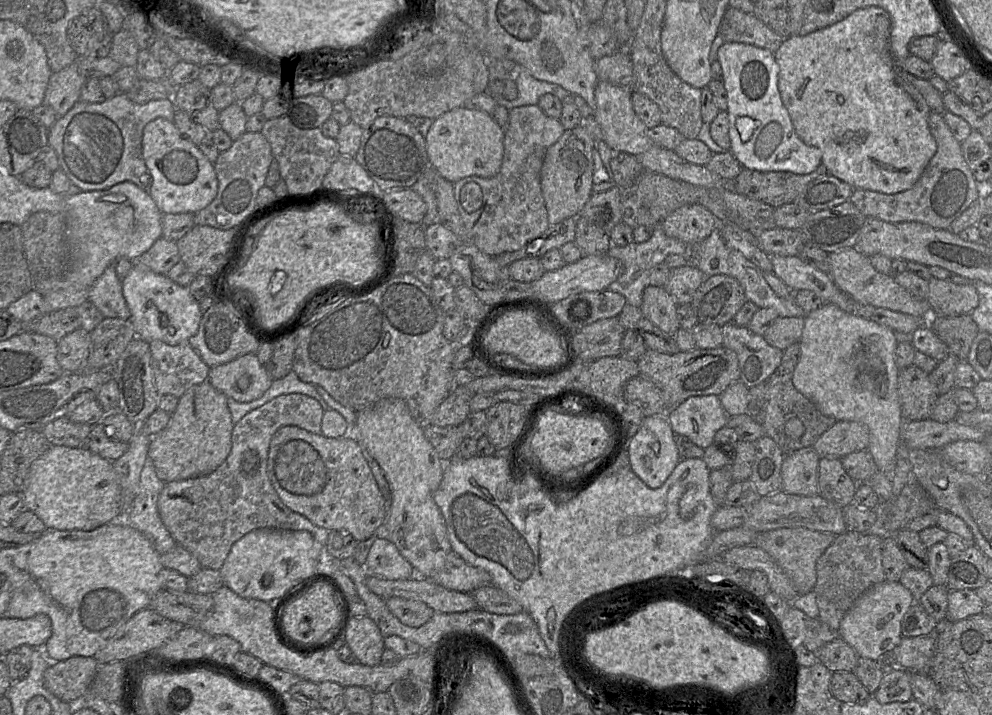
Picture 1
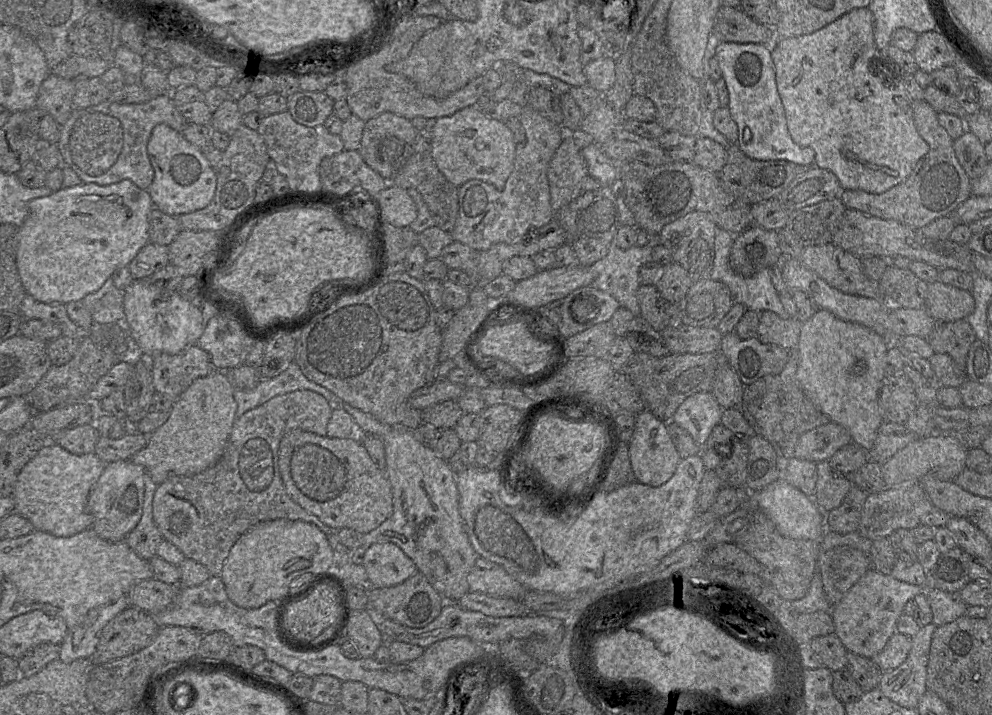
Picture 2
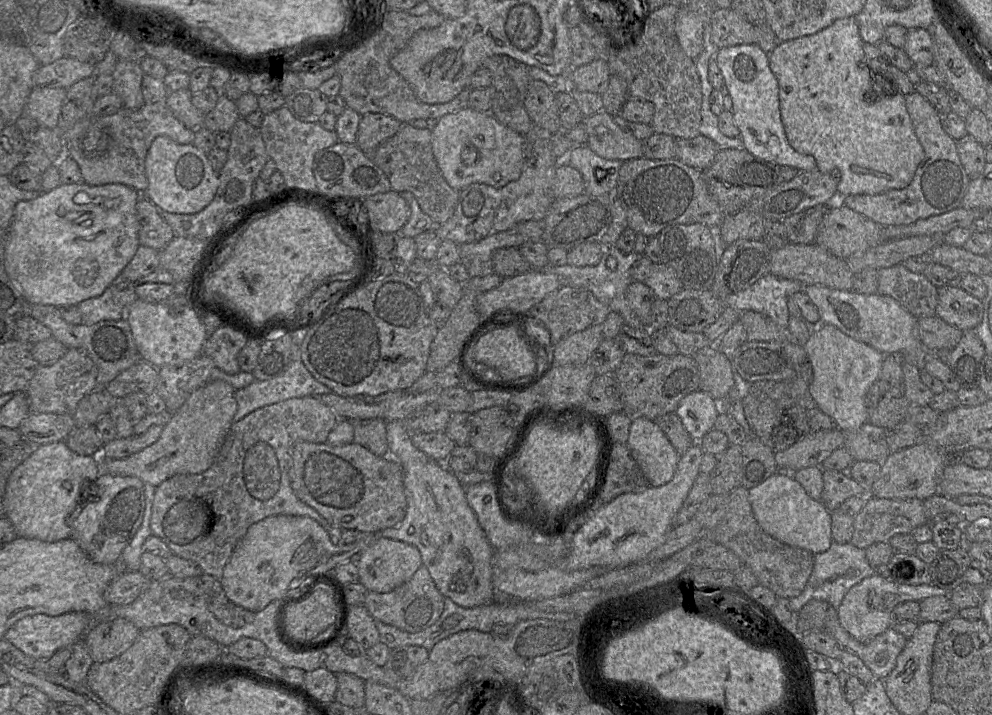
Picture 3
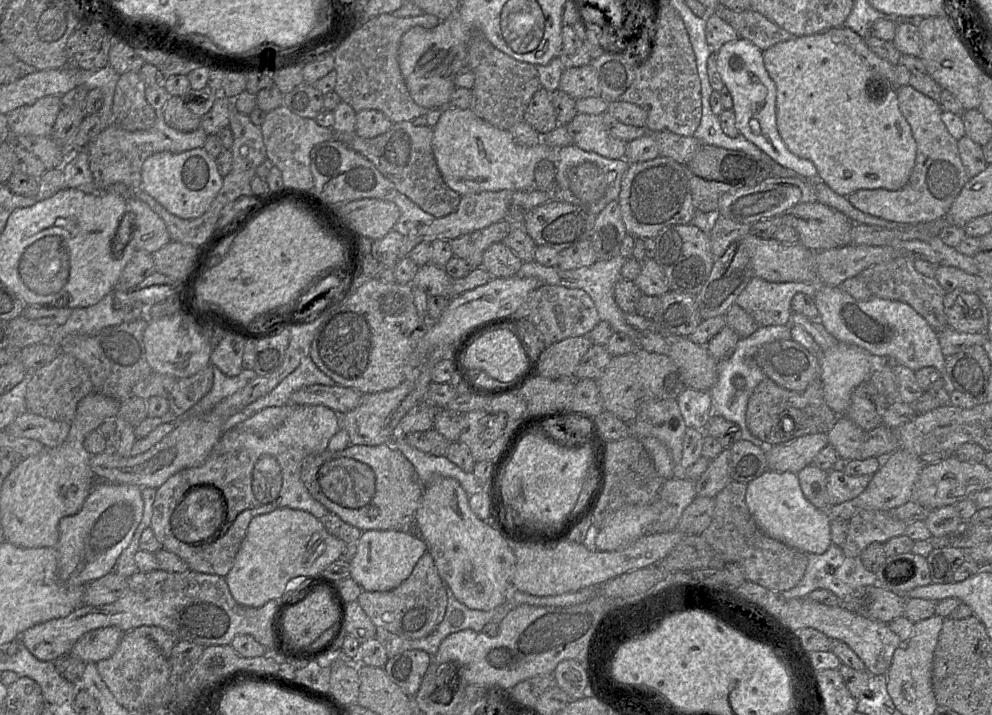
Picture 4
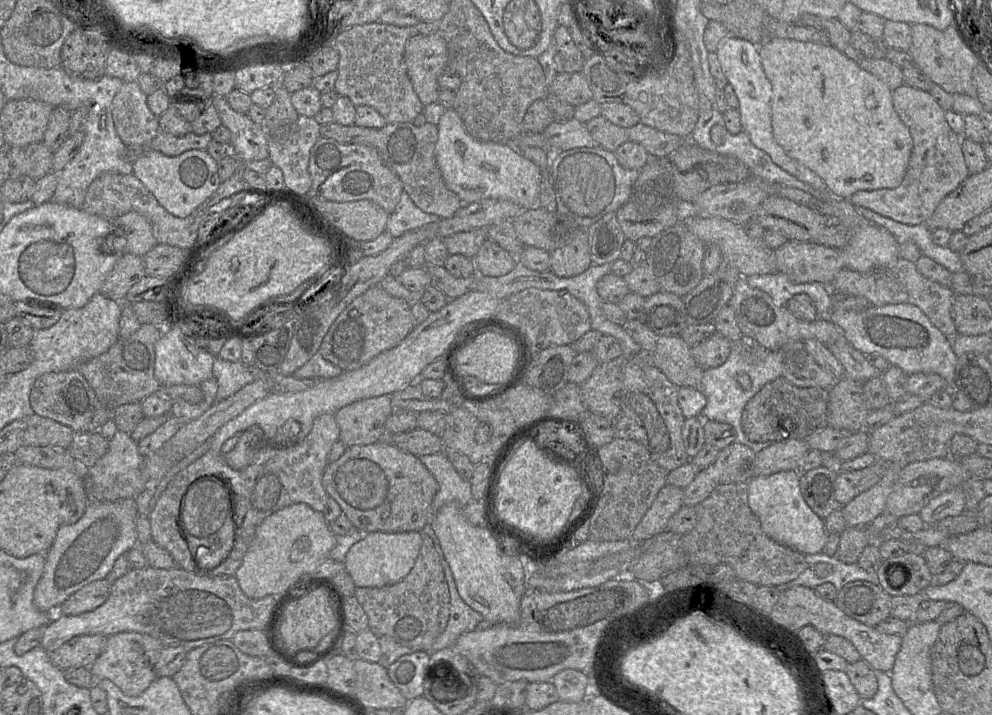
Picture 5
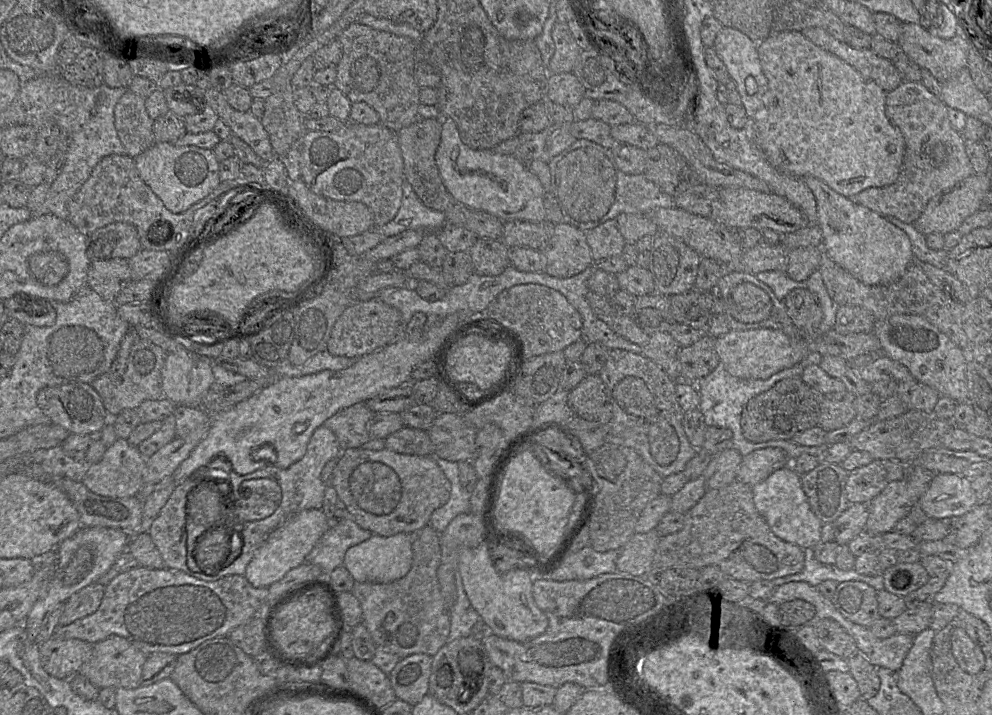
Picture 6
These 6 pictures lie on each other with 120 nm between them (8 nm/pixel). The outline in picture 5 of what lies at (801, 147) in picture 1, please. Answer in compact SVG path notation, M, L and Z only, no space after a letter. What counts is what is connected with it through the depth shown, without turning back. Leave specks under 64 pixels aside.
M728 35L718 43L716 54L722 71L735 91L739 101L739 113L743 131L747 133L752 144L766 152L773 162L800 181L807 183L819 191L827 191L825 182L812 170L803 166L786 154L775 141L771 124L772 86L766 77L758 45L747 40Z

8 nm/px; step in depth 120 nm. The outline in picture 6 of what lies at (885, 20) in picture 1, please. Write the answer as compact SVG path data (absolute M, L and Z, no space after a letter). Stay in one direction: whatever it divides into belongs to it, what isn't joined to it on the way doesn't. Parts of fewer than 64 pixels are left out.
M799 31L771 34L756 44L768 90L762 118L751 120L751 135L772 167L798 178L816 177L847 198L868 188L890 186L897 180L905 140L886 116L886 92L879 85L863 78L851 65L816 46Z

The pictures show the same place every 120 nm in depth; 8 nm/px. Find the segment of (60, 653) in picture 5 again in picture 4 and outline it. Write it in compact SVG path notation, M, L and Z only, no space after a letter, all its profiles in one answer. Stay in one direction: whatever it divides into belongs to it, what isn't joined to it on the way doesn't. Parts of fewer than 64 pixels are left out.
M115 627L95 629L77 641L69 655L85 663L98 663L114 654L123 635L124 632Z

